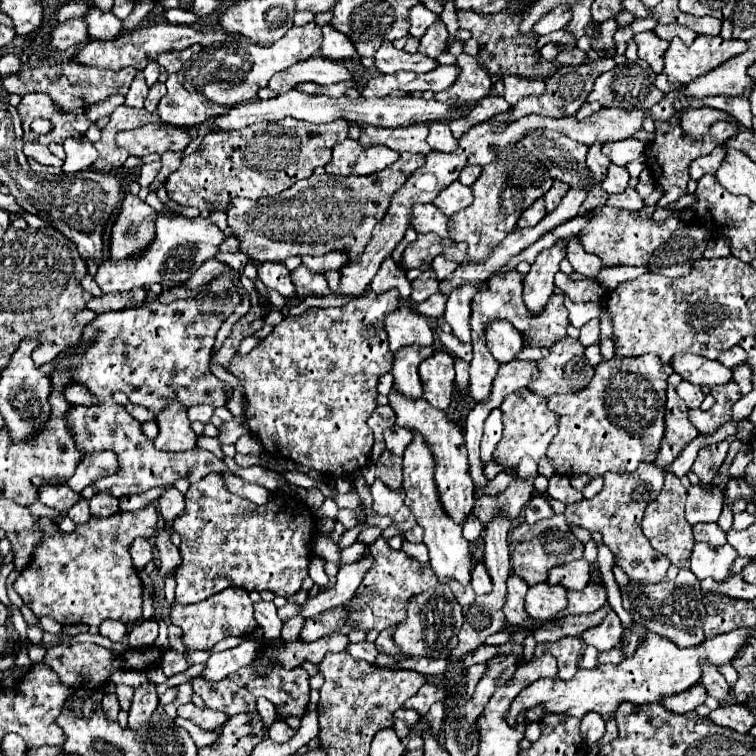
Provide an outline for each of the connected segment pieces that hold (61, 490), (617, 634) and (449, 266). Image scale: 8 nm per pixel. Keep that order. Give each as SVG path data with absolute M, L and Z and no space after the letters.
M43 486L39 492L39 500L59 512L67 512L79 498L81 494L73 492L69 486Z
M611 610L611 614L607 614L607 618L599 626L593 626L587 632L583 632L581 640L603 652L615 648L621 642L621 634L623 634L623 626L619 622L619 616Z
M439 254L435 260L433 260L433 270L437 272L437 278L439 278L439 282L447 276L447 274L451 274L459 264L457 262L453 262L453 260L449 260L449 258L445 258L443 254Z

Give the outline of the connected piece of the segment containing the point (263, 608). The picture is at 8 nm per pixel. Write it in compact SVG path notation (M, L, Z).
M257 602L255 606L255 620L257 626L263 630L263 638L267 644L273 644L275 640L279 640L279 632L281 632L281 618L277 616L277 606L273 602Z

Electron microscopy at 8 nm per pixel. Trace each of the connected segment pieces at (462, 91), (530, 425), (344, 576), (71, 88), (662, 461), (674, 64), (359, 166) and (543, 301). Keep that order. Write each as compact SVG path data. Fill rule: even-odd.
M459 54L457 66L459 66L459 78L457 78L455 86L451 86L443 92L437 92L435 100L441 100L441 102L459 100L465 106L473 106L481 98L491 94L493 80L487 74L487 70L483 70L483 66L477 62L477 58L473 58L469 54Z
M523 388L523 390L517 390L511 396L507 396L501 410L503 410L505 432L503 432L503 440L499 442L499 446L495 450L495 458L501 464L507 464L511 468L517 466L523 456L541 460L547 452L551 438L555 436L555 430L557 430L557 414L547 408L547 400L533 394L531 390Z
M365 556L365 558L361 558L361 560L353 562L353 564L341 566L341 568L339 568L341 574L337 576L333 588L329 586L329 588L325 588L325 590L321 590L317 596L309 598L309 600L301 606L301 612L299 612L299 614L301 614L303 618L311 618L313 614L319 614L319 612L323 612L323 610L331 610L331 608L335 608L335 606L347 606L349 600L353 598L357 586L361 584L361 580L363 580L367 568L371 566L371 562L373 562L373 558L371 558L371 556Z
M73 58L57 64L41 64L37 68L25 68L17 74L3 76L1 82L7 88L9 94L31 94L31 92L43 92L53 98L55 104L63 108L87 108L91 104L97 104L99 100L105 100L111 94L127 94L137 70L135 68L123 68L119 72L103 70L95 66L79 66Z
M673 386L667 388L667 414L665 414L665 434L663 434L663 446L659 446L659 458L655 458L655 466L665 468L669 466L679 452L697 438L697 428L687 418L687 406L679 398Z
M699 36L691 46L685 46L679 38L673 38L669 50L665 52L663 72L669 82L689 84L743 50L747 50L747 42L723 40L721 36Z
M347 138L345 142L337 144L333 150L331 162L325 166L327 174L341 174L341 176L369 176L387 166L391 166L401 154L389 150L385 146L361 146L357 140Z
M551 246L543 250L531 272L523 280L523 300L529 314L541 314L553 294L553 276L559 272L559 262L565 258L565 248Z

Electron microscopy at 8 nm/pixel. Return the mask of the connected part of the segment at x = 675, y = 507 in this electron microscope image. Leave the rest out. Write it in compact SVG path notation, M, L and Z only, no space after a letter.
M665 468L663 490L657 496L657 500L651 502L645 508L645 514L643 514L645 538L649 540L649 544L657 552L665 554L671 560L671 564L677 566L677 568L689 568L687 562L689 562L689 556L691 556L691 550L693 550L693 544L695 544L693 534L691 534L691 526L685 520L685 496L687 496L687 490L681 486L679 478L671 472L671 468Z

